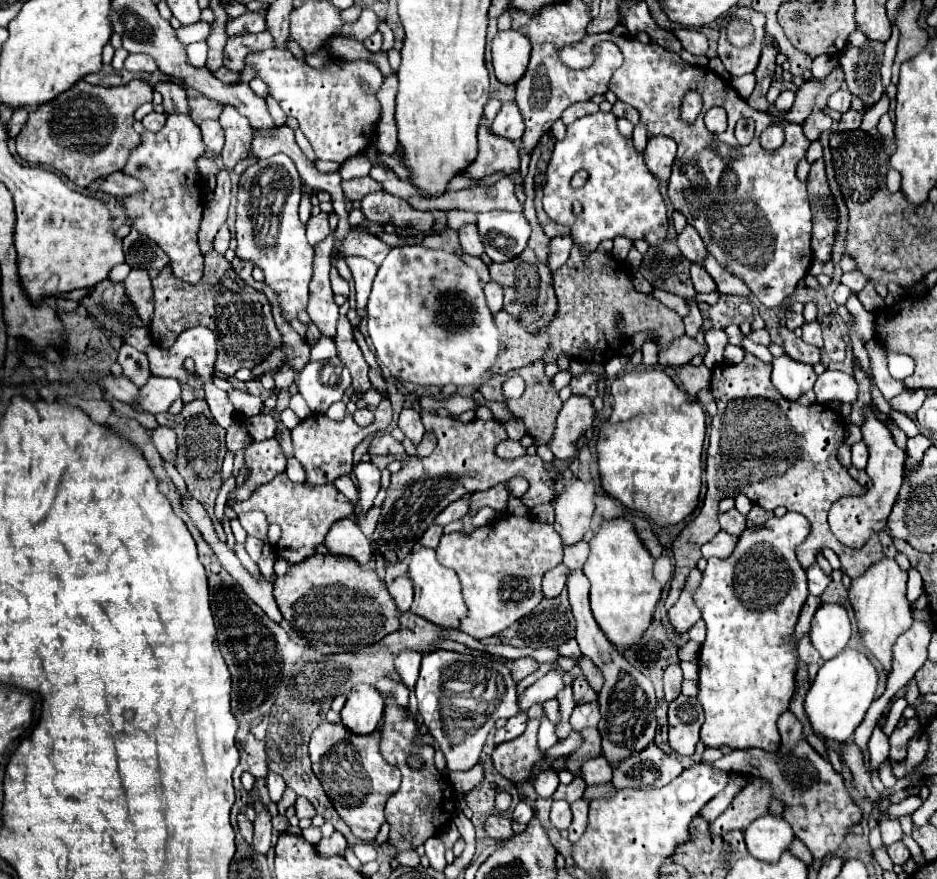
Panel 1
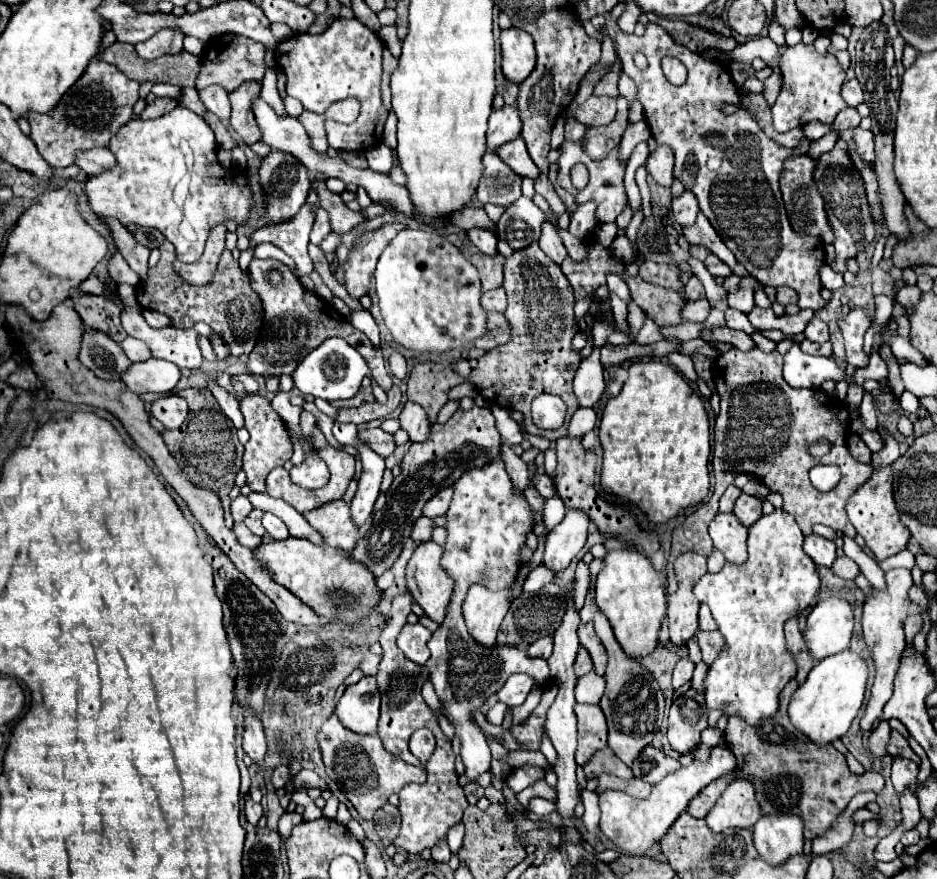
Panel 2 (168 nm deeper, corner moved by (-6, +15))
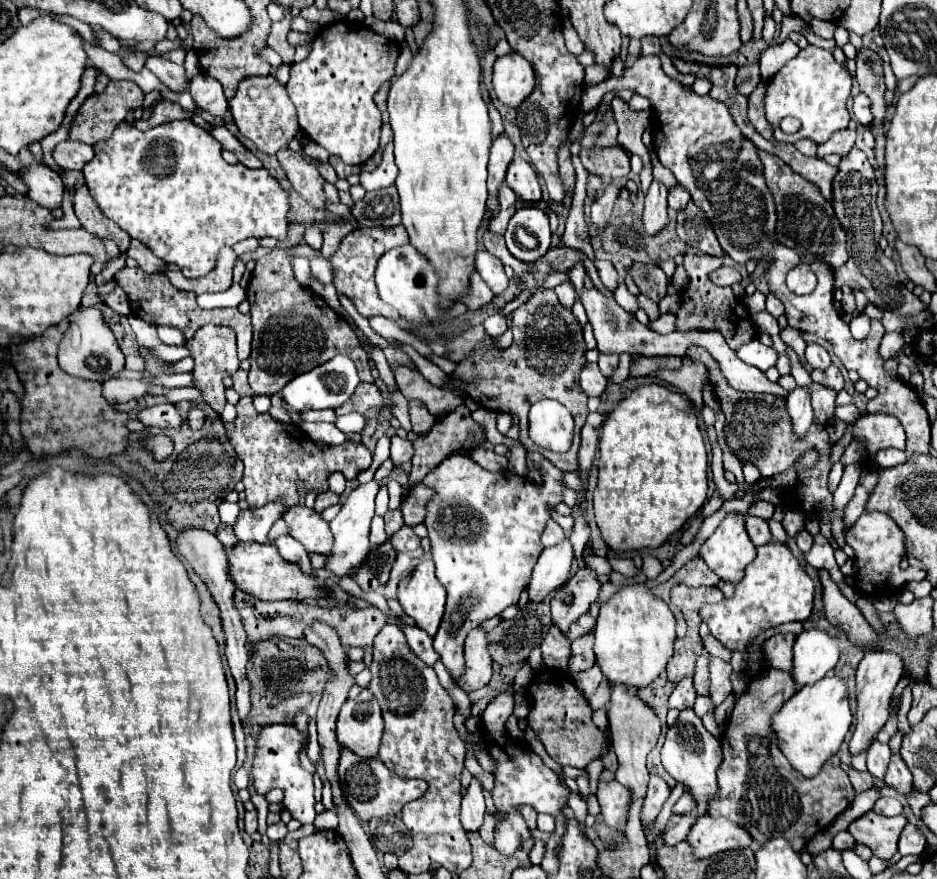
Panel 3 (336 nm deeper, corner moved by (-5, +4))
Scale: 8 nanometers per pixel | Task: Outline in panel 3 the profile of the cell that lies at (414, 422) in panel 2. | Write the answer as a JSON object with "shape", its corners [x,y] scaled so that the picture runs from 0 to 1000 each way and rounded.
{"shape":[[[420,495],[418,497],[418,509],[416,509],[416,520],[423,529],[431,527],[431,524],[438,524],[442,518],[442,509],[440,509],[440,499],[438,497],[427,497],[427,495]]]}

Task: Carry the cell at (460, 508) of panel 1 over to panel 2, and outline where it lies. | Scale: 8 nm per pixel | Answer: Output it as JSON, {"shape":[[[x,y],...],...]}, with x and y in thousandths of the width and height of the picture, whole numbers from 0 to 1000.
{"shape":[[[473,555],[473,557],[469,557],[469,560],[451,576],[451,587],[456,587],[456,589],[473,587],[473,585],[477,582],[477,578],[479,578],[481,564],[483,564],[483,555]]]}

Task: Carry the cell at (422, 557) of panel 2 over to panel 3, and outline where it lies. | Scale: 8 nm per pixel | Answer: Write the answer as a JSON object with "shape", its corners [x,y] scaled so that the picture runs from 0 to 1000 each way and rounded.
{"shape":[[[448,641],[435,659],[427,661],[425,684],[431,691],[431,697],[444,706],[459,725],[465,722],[467,711],[474,700],[476,672],[463,654],[463,641]]]}

